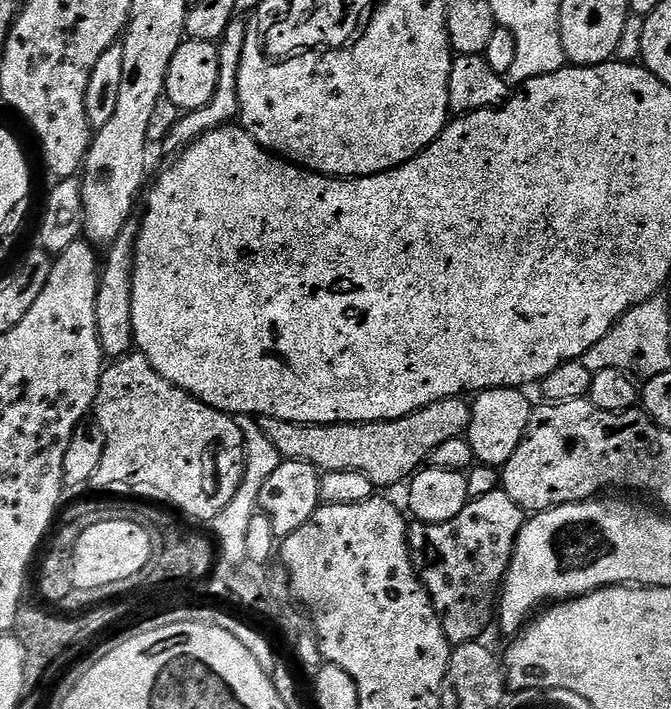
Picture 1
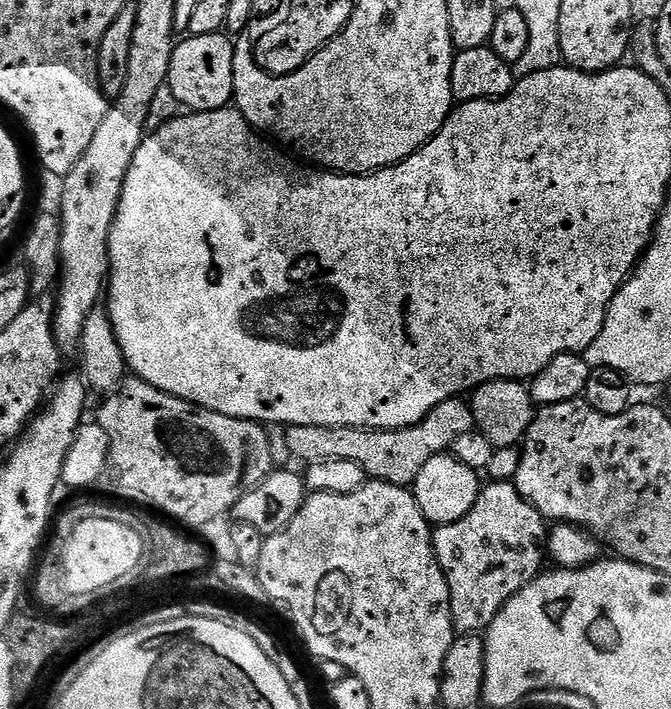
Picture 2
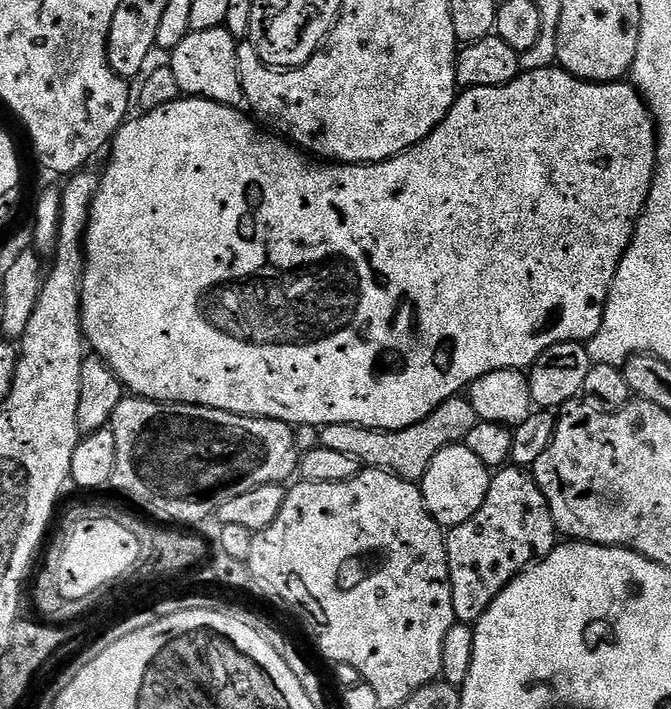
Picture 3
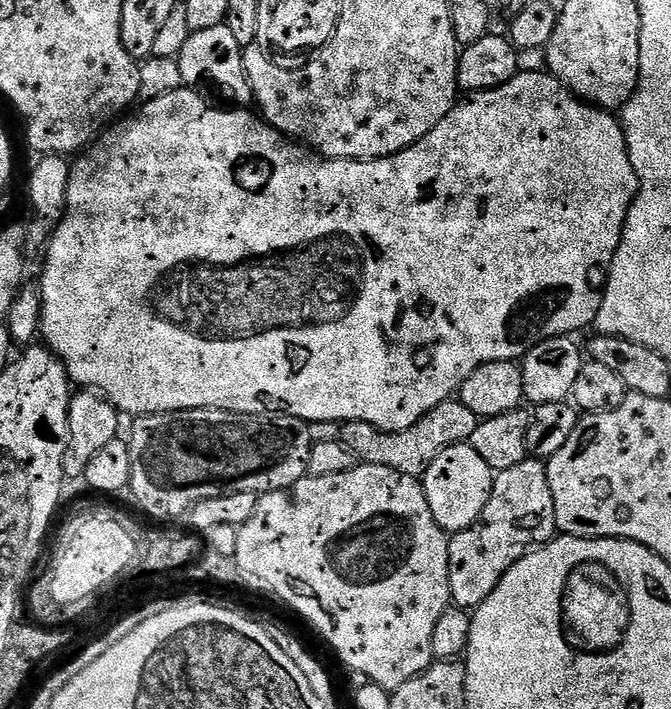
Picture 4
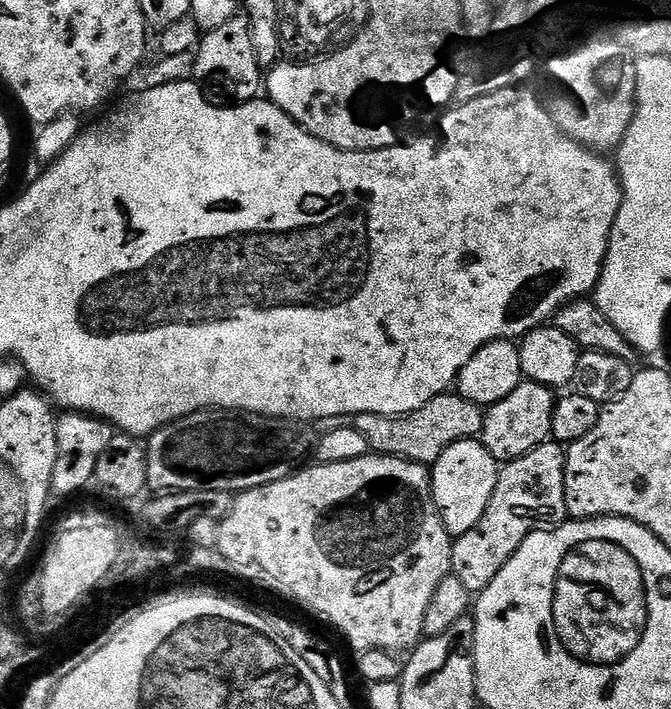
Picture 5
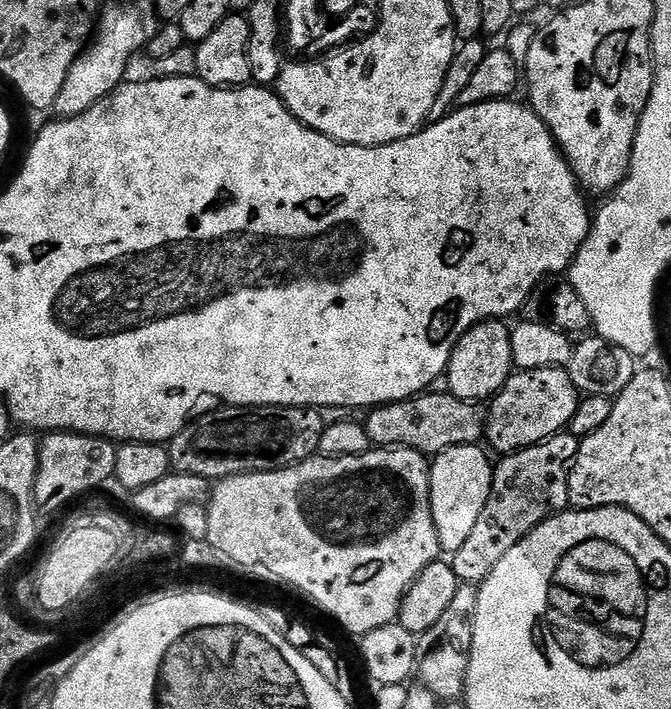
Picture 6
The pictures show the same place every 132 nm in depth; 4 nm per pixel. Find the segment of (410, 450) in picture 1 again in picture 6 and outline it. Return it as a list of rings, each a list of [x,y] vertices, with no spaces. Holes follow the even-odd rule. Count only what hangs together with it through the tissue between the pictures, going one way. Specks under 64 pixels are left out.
[[[429,390],[411,400],[399,400],[397,404],[382,404],[371,409],[363,425],[373,445],[381,448],[412,448],[432,458],[437,452],[454,446],[480,444],[486,436],[486,416],[481,405],[444,390],[436,391]]]

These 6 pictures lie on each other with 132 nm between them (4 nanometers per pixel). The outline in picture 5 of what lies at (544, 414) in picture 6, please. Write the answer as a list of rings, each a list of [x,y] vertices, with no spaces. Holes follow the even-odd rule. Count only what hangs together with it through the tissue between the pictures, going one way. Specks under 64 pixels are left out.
[[[521,382],[502,402],[491,405],[485,411],[484,425],[478,437],[489,454],[497,462],[507,462],[530,454],[540,444],[549,443],[552,432],[551,422],[555,412],[557,397],[553,389],[541,384]]]

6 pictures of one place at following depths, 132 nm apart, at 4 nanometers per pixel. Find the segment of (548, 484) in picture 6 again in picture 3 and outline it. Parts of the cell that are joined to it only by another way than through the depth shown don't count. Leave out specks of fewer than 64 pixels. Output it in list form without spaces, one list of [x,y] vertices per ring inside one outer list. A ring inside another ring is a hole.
[[[505,466],[493,475],[490,490],[486,490],[486,502],[470,522],[451,529],[447,533],[448,573],[454,598],[454,614],[461,624],[475,625],[482,618],[484,611],[502,594],[512,579],[523,572],[537,558],[549,556],[558,543],[556,523],[550,514],[550,506],[536,484],[536,477],[523,467]]]

